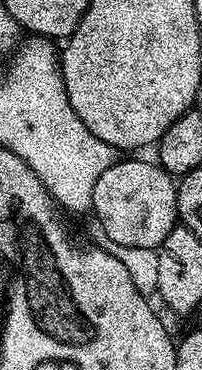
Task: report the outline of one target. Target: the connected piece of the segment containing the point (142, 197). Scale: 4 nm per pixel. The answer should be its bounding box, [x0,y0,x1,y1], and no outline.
[92,159,177,249]

